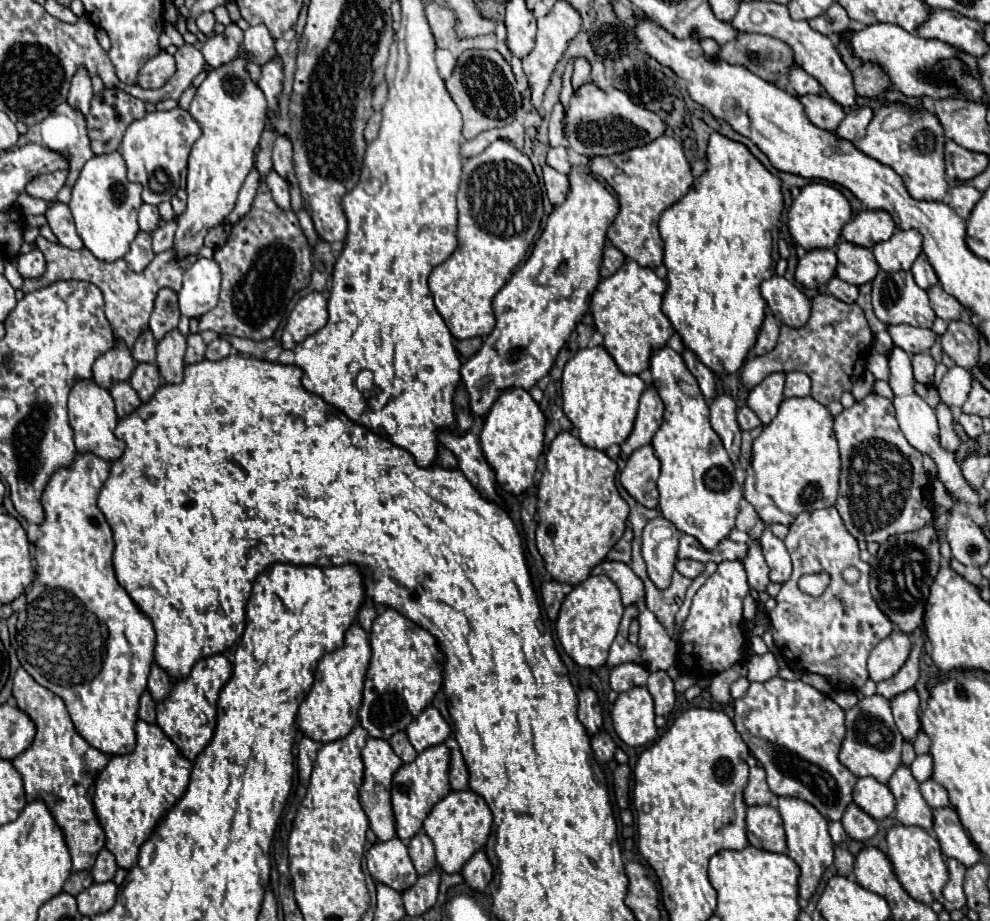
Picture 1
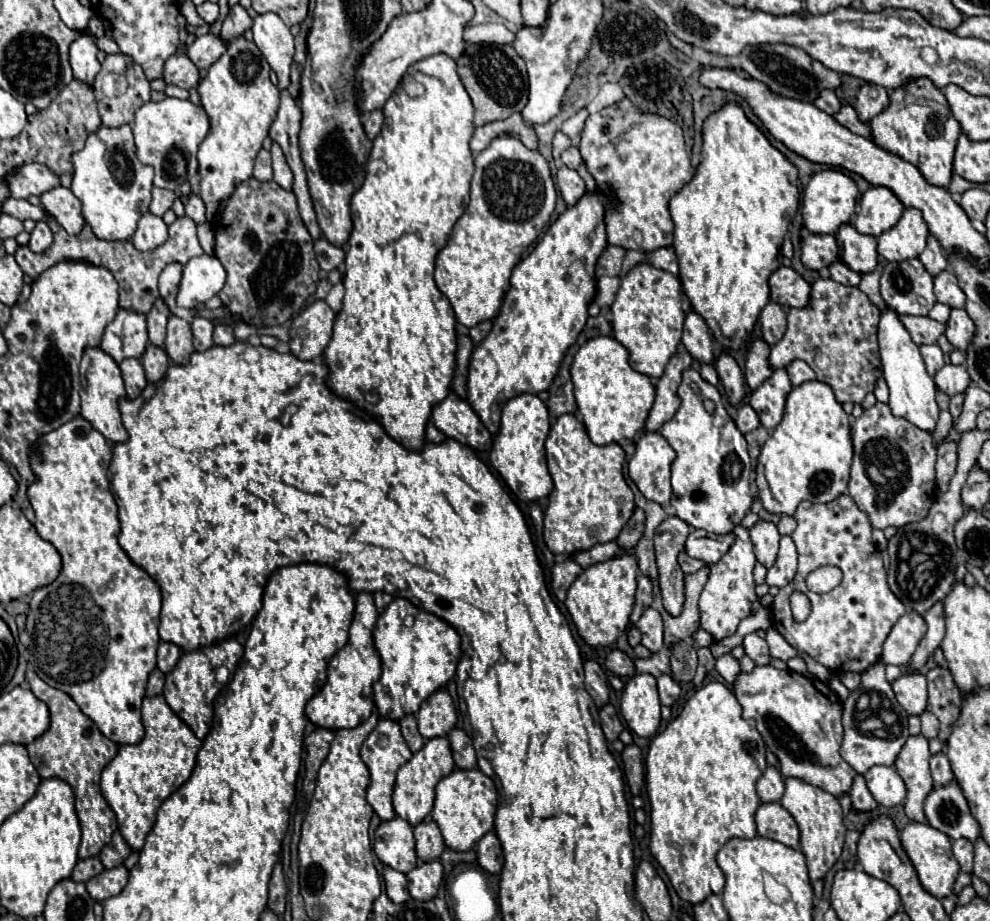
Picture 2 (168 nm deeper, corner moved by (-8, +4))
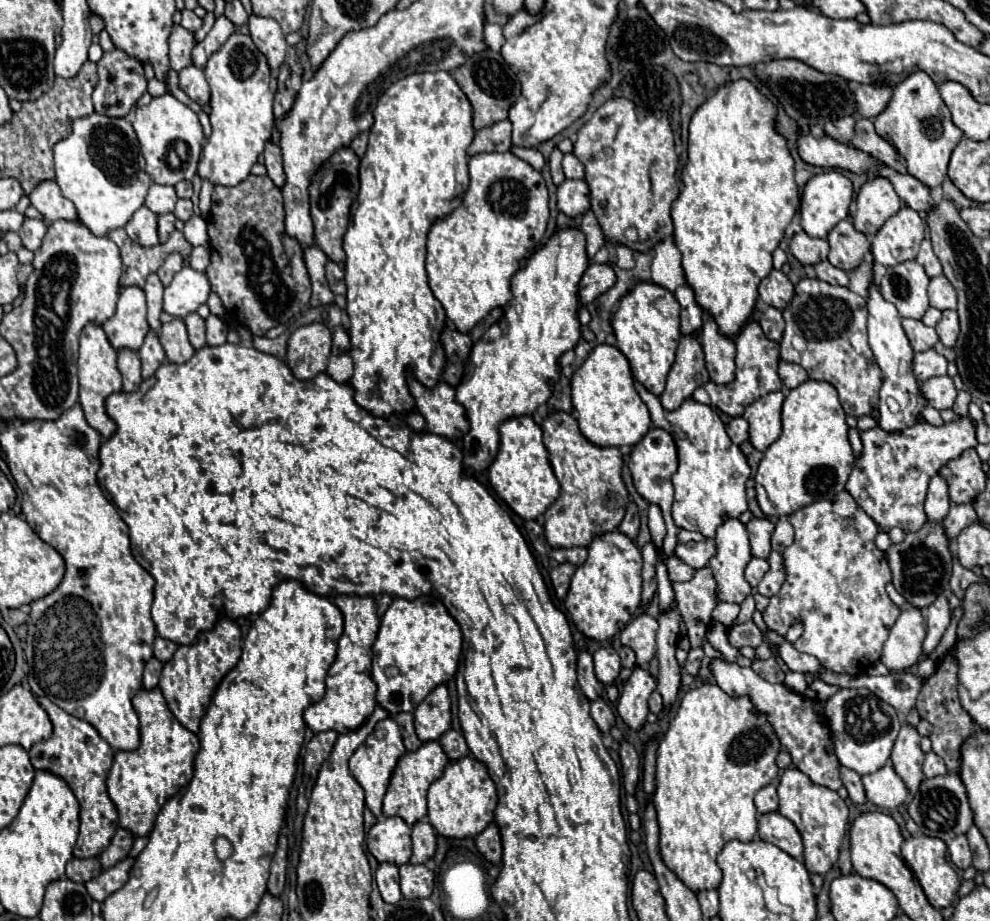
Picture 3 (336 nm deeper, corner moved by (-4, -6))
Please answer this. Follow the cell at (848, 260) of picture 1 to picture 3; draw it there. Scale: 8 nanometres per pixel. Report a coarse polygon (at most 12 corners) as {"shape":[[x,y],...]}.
{"shape":[[849,220],[829,232],[829,262],[855,270],[871,248]]}

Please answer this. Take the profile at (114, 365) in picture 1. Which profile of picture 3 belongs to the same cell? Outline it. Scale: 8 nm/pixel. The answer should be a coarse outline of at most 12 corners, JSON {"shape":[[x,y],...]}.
{"shape":[[123,288],[103,324],[115,350],[137,352],[149,332],[143,290]]}

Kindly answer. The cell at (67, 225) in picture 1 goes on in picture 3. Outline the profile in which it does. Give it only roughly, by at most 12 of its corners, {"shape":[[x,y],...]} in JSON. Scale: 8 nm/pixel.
{"shape":[[41,182],[31,204],[49,220],[77,220],[59,186]]}

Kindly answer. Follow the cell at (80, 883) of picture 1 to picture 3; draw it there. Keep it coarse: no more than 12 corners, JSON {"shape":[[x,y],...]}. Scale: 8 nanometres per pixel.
{"shape":[[97,858],[67,864],[67,878],[89,882],[101,874]]}

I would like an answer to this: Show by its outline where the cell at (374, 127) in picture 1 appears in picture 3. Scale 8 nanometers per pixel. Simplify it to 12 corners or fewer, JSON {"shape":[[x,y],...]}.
{"shape":[[361,132],[351,142],[351,150],[361,158],[367,150],[369,132]]}

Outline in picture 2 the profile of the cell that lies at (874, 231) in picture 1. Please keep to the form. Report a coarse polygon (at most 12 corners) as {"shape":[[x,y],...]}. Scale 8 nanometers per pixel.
{"shape":[[871,186],[859,202],[855,228],[879,236],[903,212],[885,186]]}

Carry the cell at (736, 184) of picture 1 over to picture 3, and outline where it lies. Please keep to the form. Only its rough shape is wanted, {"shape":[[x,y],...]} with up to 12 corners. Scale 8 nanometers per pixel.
{"shape":[[747,80],[689,124],[673,240],[723,336],[799,206]]}

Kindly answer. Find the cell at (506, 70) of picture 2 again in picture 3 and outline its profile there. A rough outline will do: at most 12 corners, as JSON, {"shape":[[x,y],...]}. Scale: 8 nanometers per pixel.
{"shape":[[473,54],[453,78],[473,128],[509,118],[521,84],[503,56]]}

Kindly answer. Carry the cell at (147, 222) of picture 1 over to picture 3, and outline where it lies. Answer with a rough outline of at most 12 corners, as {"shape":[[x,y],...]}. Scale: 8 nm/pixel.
{"shape":[[151,184],[145,206],[155,214],[173,212],[177,194],[171,186]]}

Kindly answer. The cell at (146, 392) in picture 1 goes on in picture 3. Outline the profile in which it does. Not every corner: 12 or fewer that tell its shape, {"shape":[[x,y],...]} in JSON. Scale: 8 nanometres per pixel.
{"shape":[[153,332],[139,348],[143,378],[165,362],[165,350]]}

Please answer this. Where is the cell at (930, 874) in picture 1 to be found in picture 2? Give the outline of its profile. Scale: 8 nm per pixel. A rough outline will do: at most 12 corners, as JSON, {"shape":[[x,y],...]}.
{"shape":[[909,822],[901,844],[923,888],[953,894],[959,864],[951,840]]}

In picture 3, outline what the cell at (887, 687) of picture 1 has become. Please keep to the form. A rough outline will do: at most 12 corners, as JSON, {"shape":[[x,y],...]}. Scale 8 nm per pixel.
{"shape":[[945,596],[927,608],[923,654],[931,654],[945,634],[951,608]]}

